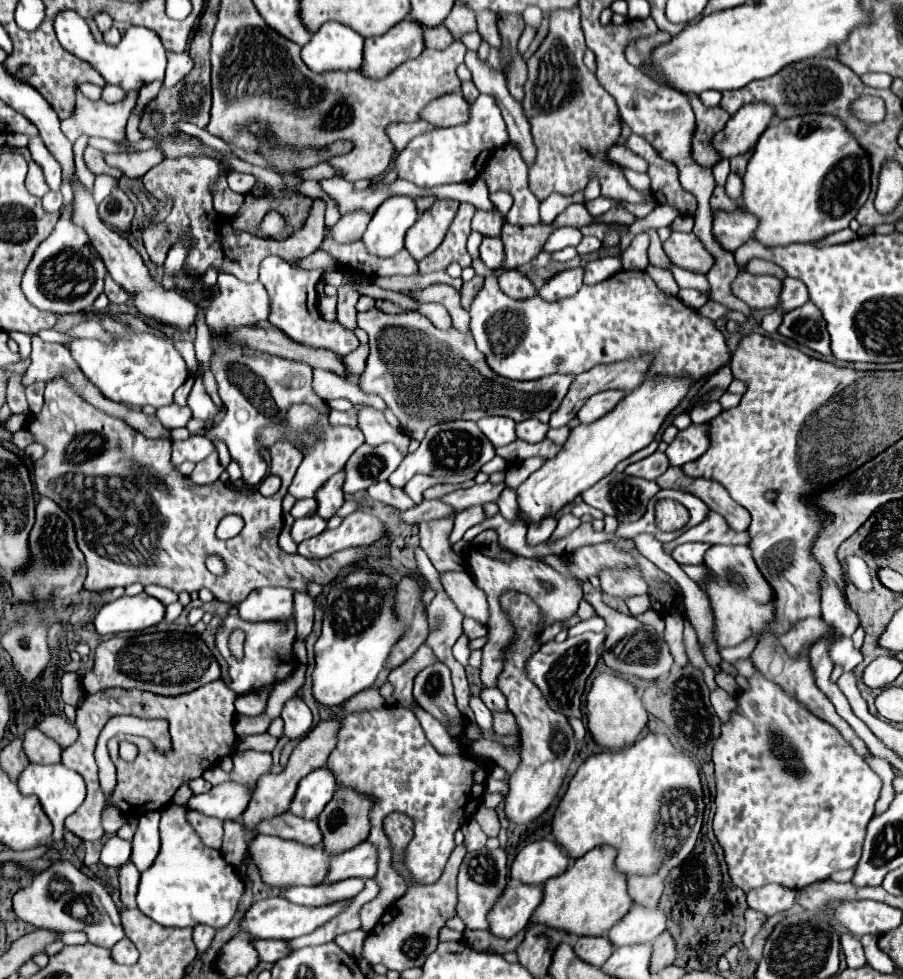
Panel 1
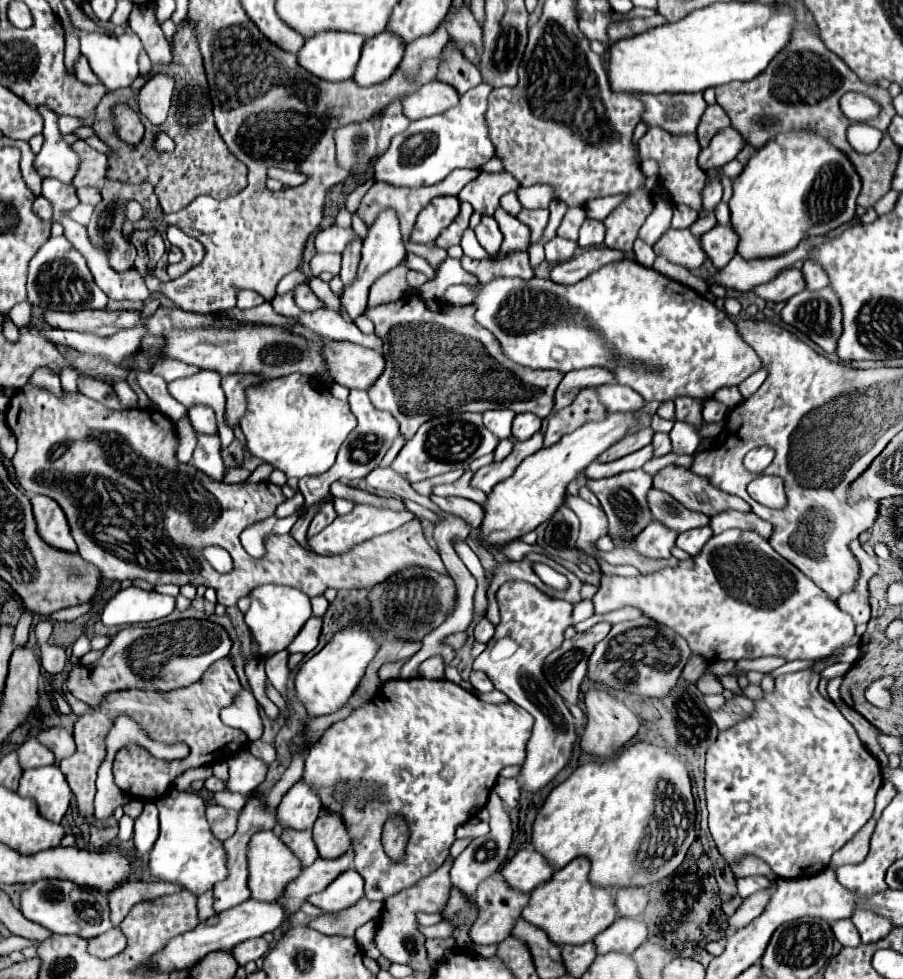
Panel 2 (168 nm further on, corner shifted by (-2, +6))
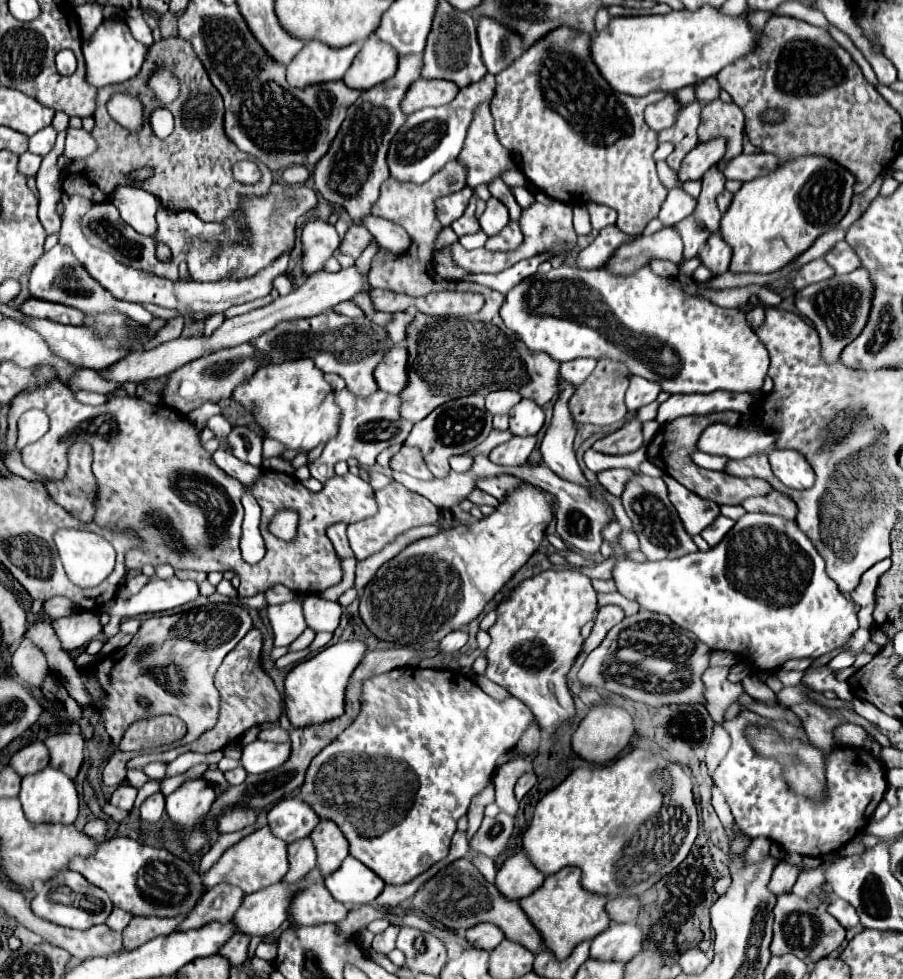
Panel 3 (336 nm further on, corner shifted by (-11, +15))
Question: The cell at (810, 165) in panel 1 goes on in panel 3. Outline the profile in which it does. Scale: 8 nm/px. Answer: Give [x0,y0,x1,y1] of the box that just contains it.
[721,155,855,273]

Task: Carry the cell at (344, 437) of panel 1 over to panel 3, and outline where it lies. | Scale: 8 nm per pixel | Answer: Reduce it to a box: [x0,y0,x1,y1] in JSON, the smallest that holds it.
[233,359,341,455]

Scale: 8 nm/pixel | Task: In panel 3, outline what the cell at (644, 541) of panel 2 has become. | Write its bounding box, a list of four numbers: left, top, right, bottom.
[661,475,719,537]

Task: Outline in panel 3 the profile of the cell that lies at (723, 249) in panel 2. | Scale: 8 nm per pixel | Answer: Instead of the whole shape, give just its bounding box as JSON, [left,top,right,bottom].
[699,233,733,275]

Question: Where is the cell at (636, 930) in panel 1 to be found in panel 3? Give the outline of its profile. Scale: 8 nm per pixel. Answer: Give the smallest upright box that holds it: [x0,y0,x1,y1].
[591,923,643,963]

